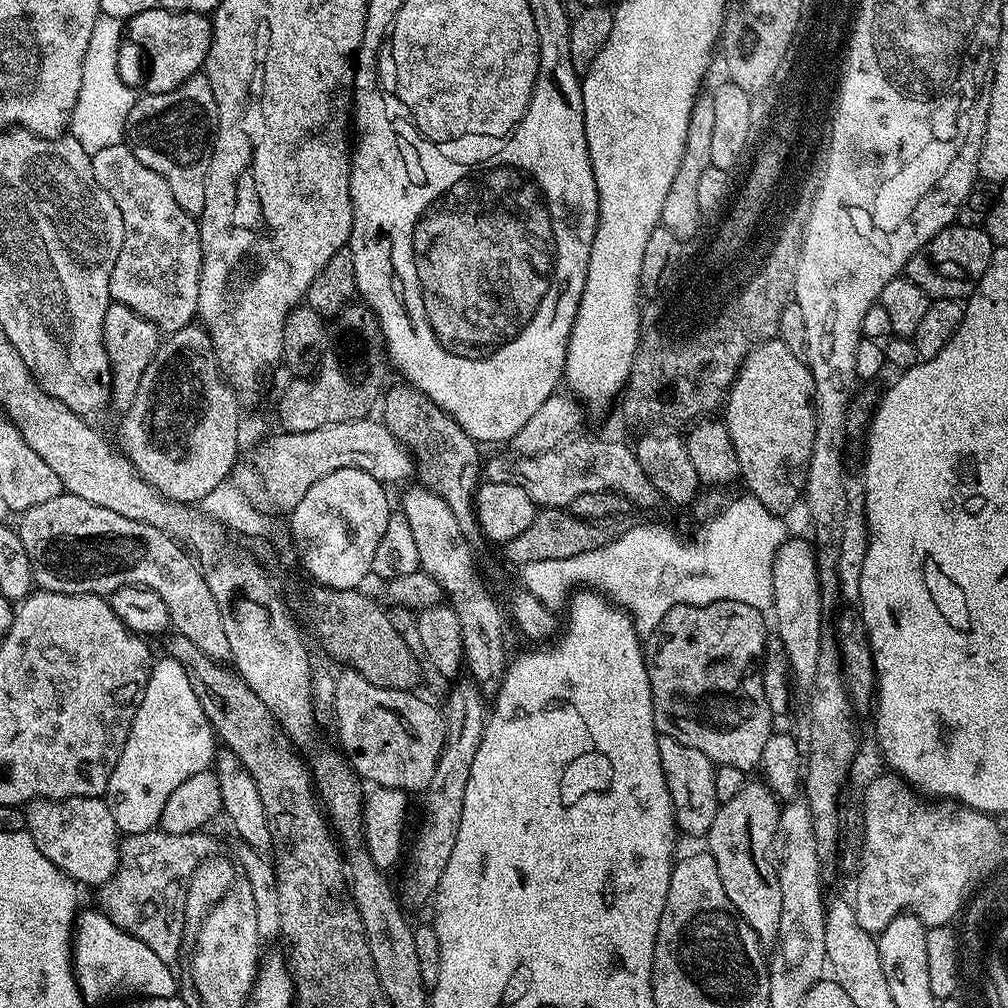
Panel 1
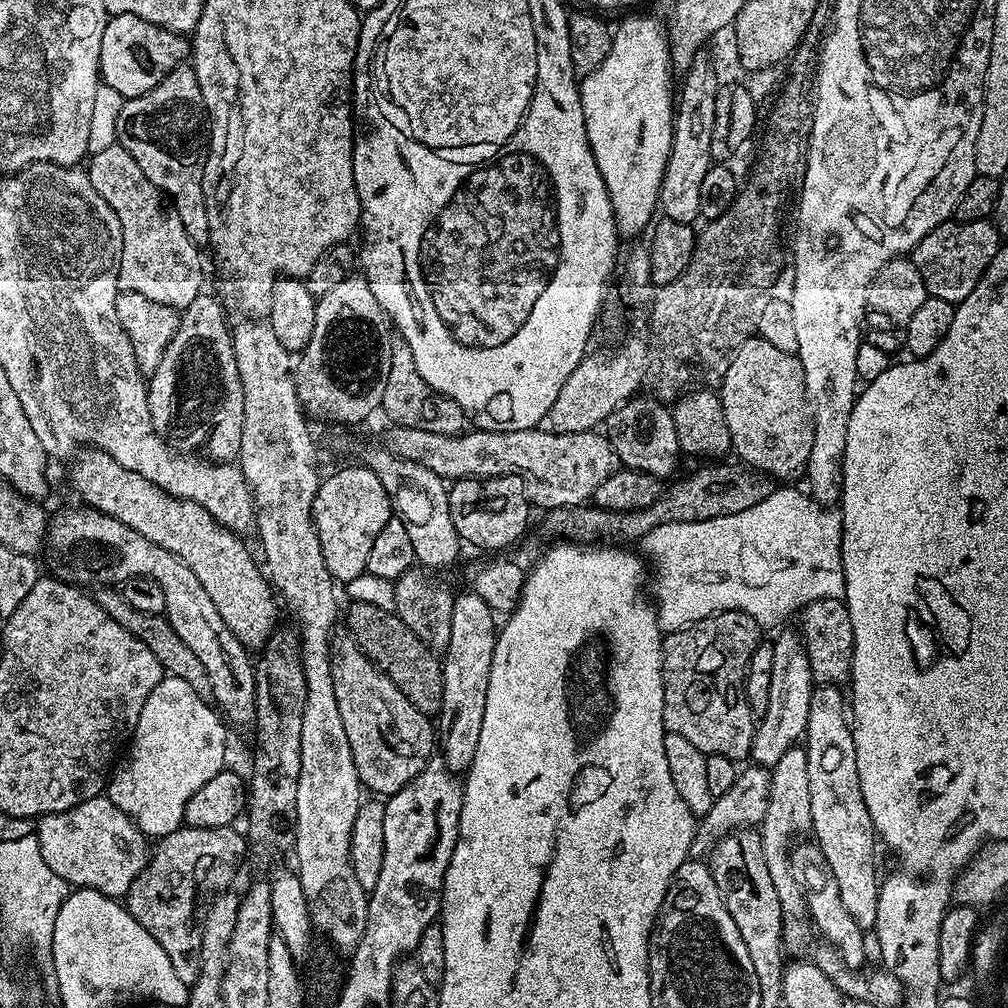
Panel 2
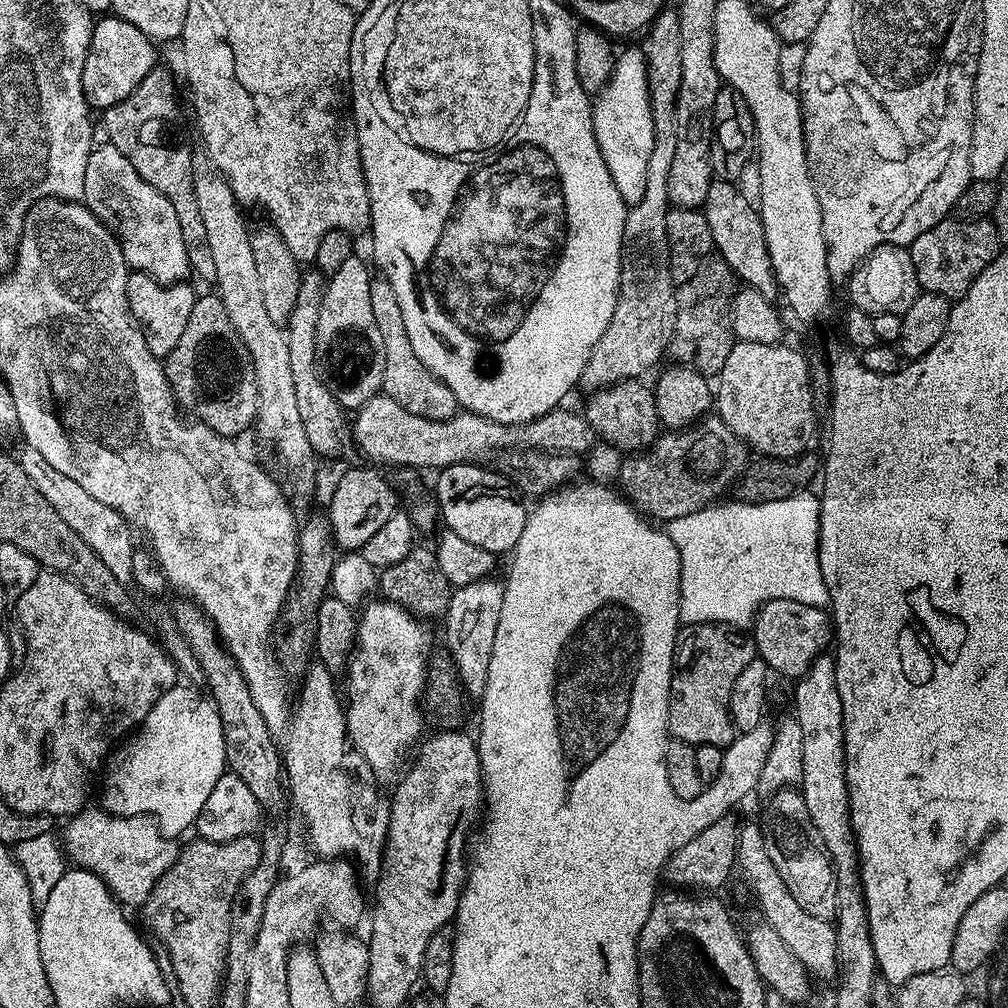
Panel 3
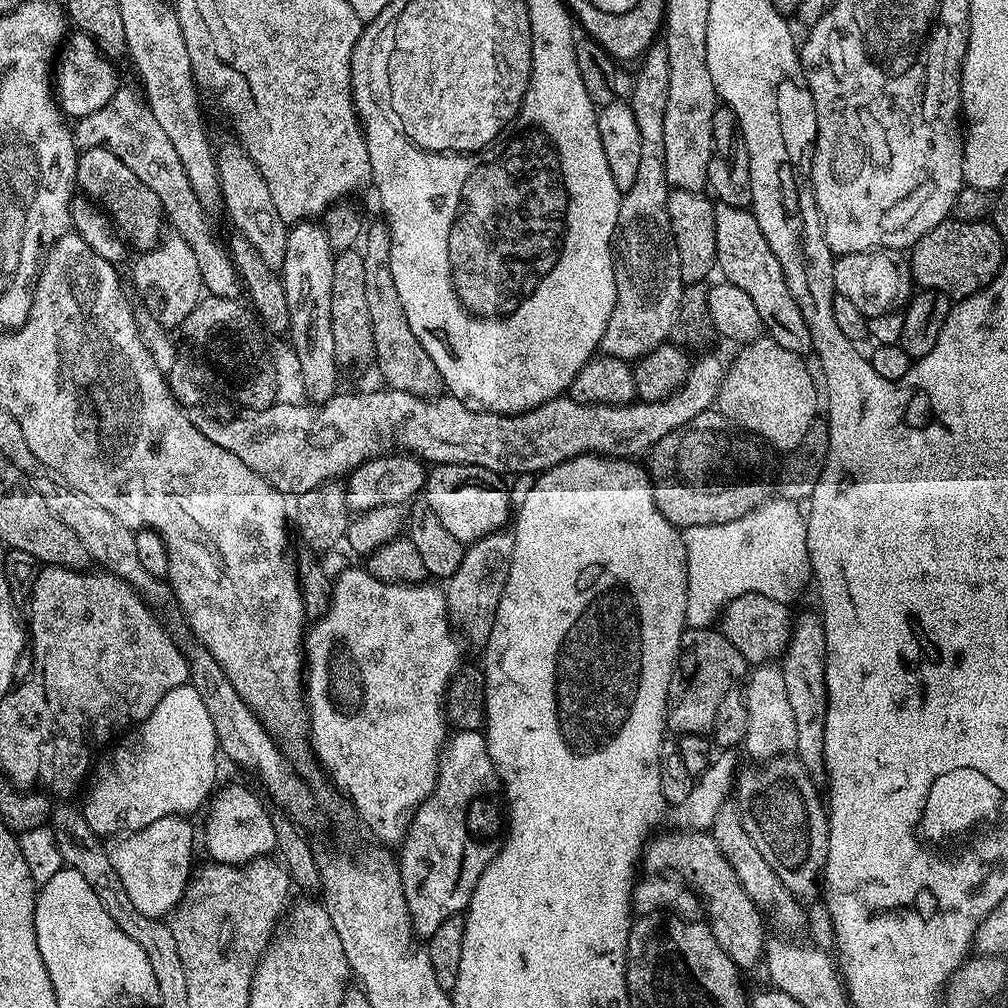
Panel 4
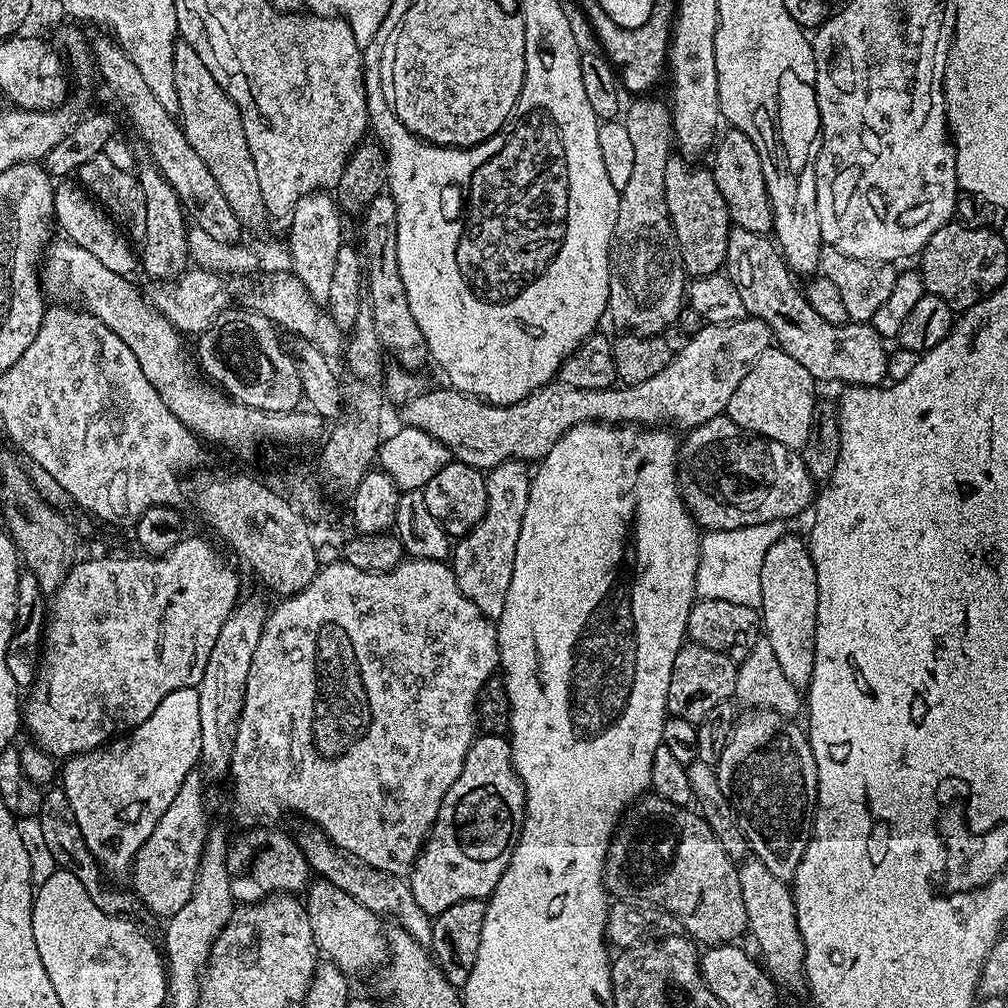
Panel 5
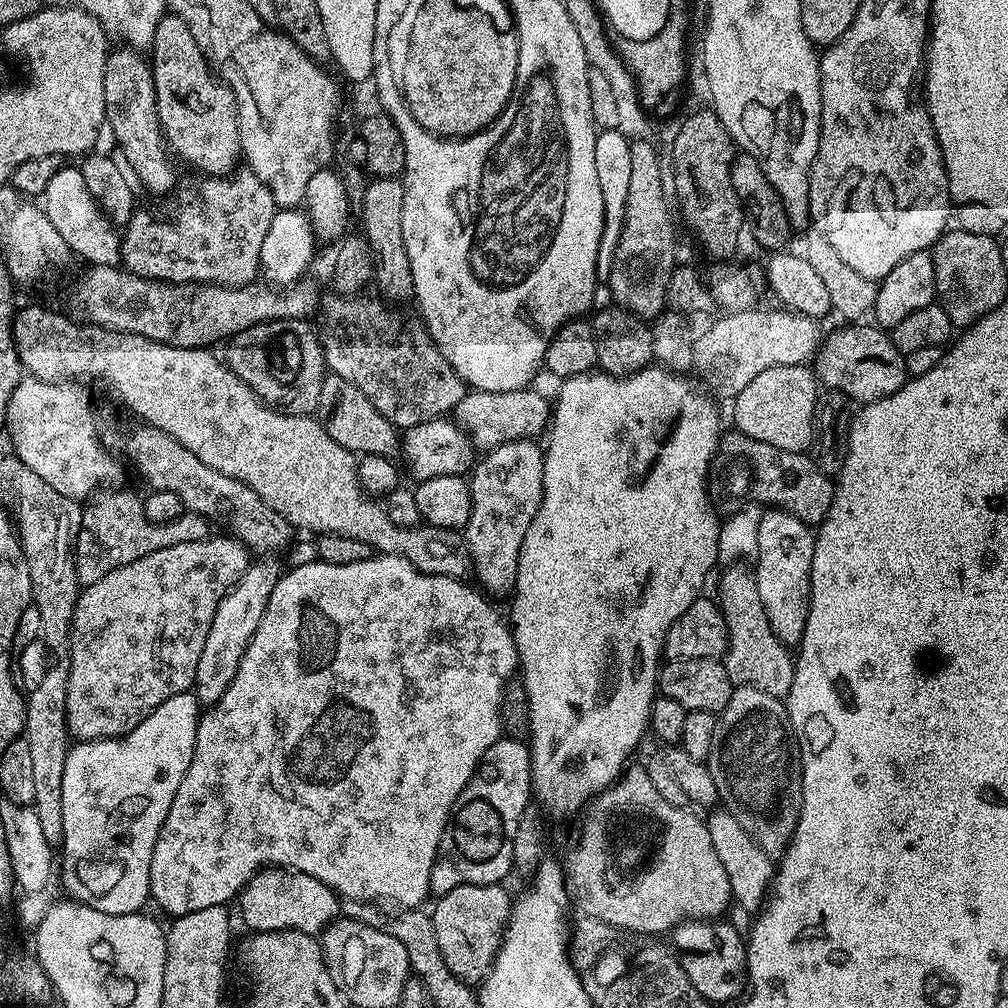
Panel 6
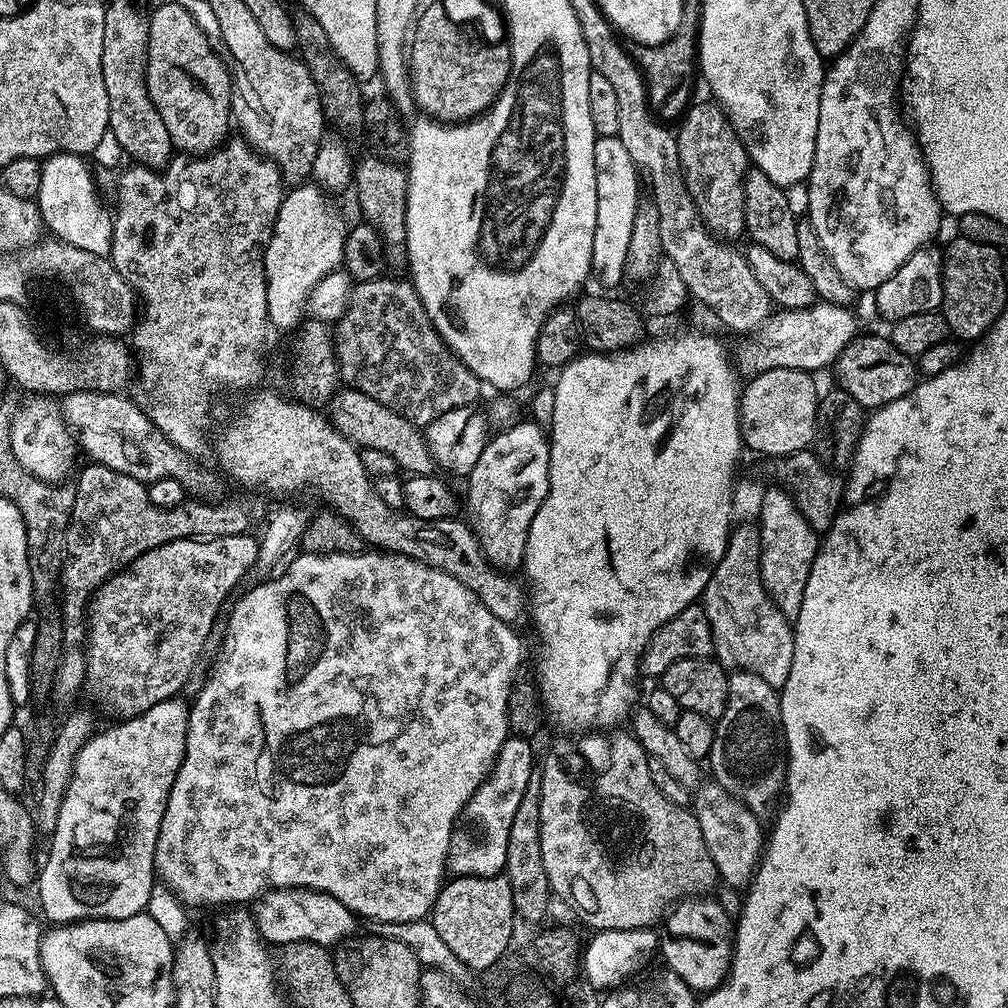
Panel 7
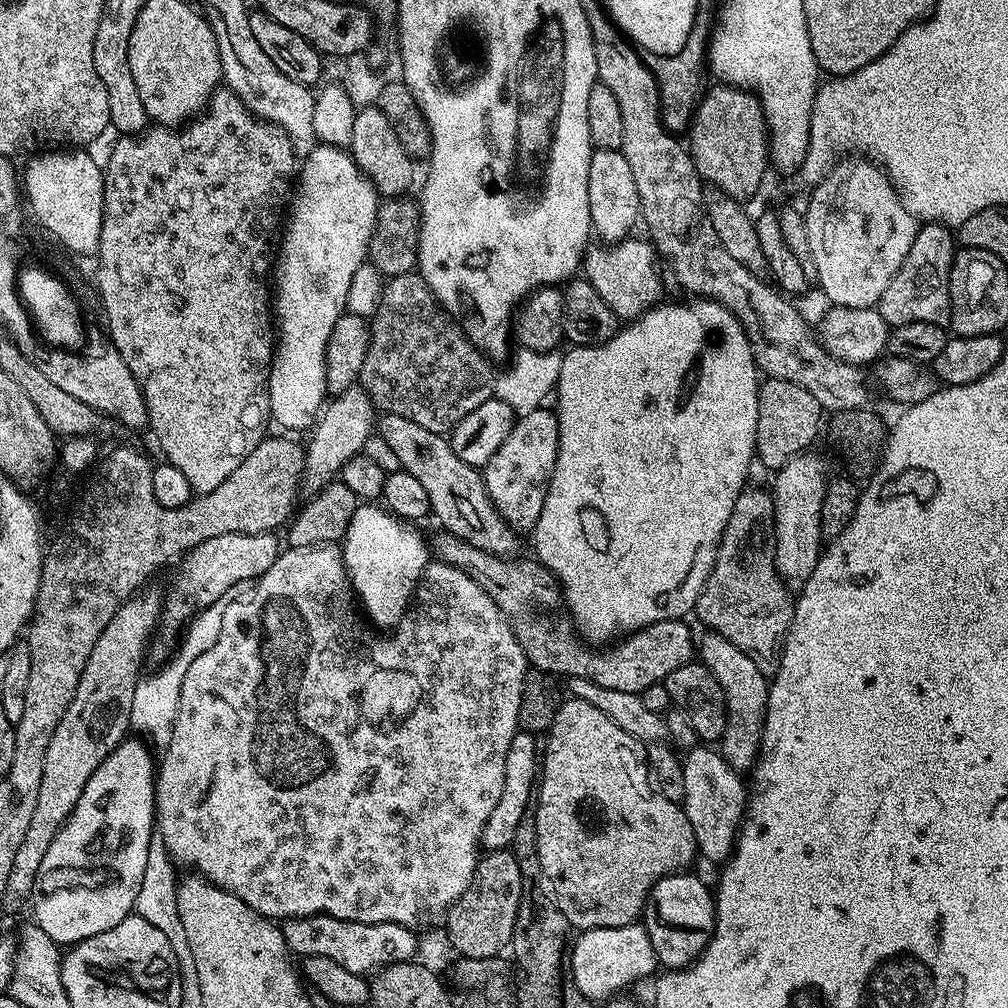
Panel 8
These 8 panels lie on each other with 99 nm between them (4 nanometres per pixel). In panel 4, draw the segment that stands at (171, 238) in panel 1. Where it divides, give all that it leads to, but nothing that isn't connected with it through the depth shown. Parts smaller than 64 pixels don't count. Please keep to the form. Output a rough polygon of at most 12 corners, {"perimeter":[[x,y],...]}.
{"perimeter":[[107,146],[76,161],[83,195],[137,253],[160,243],[160,199]]}

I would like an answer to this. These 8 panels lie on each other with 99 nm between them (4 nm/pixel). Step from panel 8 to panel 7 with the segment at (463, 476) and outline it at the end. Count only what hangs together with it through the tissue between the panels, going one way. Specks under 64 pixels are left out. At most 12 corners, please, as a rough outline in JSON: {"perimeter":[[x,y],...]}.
{"perimeter":[[366,394],[337,395],[330,419],[360,448],[385,451],[401,473],[438,465],[425,433]]}

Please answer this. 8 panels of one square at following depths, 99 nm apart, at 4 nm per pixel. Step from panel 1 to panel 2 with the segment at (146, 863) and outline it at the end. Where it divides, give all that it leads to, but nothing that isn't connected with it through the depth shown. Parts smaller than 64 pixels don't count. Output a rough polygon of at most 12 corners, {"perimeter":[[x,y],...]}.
{"perimeter":[[239,827],[155,841],[128,913],[191,986],[200,892],[231,889]]}

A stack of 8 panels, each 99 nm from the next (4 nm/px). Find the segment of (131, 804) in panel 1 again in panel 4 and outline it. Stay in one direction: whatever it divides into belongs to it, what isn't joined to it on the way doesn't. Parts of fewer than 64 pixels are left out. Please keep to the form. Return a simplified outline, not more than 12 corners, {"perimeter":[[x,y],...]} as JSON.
{"perimeter":[[190,683],[95,761],[101,838],[203,809],[214,723]]}

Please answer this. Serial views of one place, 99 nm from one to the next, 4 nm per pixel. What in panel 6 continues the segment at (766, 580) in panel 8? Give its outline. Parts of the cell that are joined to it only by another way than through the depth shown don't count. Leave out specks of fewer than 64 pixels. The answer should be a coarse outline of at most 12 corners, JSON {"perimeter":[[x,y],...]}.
{"perimeter":[[729,563],[718,603],[733,685],[784,698],[794,656],[774,634],[756,573]]}

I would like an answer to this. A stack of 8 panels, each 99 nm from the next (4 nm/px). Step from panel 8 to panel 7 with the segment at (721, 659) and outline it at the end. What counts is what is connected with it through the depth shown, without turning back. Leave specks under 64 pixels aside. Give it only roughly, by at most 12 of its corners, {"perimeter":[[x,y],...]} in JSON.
{"perimeter":[[728,678],[706,761],[715,783],[760,810],[786,775],[780,694]]}

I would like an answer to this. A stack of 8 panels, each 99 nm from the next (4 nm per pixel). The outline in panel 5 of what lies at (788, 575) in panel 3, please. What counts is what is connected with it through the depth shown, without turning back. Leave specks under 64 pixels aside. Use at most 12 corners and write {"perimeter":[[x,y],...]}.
{"perimeter":[[779,523],[704,532],[702,600],[759,609]]}

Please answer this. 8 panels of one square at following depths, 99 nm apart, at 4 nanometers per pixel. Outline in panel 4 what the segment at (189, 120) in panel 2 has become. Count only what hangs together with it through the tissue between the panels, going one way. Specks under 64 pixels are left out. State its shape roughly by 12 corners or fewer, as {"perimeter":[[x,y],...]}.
{"perimeter":[[127,86],[75,121],[80,150],[107,146],[160,199],[194,250],[203,291],[242,288],[174,142]]}

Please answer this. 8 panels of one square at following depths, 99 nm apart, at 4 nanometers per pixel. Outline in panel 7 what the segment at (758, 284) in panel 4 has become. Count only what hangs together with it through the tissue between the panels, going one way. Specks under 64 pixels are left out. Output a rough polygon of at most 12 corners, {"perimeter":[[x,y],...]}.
{"perimeter":[[884,336],[836,359],[839,387],[865,410],[909,396],[918,364]]}

